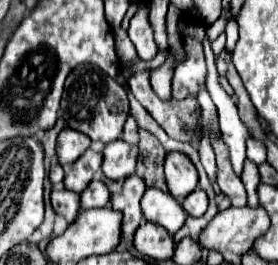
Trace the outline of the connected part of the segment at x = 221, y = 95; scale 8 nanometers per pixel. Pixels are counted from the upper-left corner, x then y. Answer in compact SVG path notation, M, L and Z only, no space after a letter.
M204 35L202 45L204 45L206 63L208 63L208 83L206 83L208 93L210 93L212 101L216 103L216 107L218 107L220 133L222 133L222 141L226 143L226 147L230 151L232 169L240 177L242 175L242 165L244 165L244 159L246 159L246 139L250 137L250 133L248 133L246 127L242 127L242 121L238 117L234 101L230 99L230 95L218 83L218 71L216 71L216 65L214 65L214 53L210 49L208 35Z

